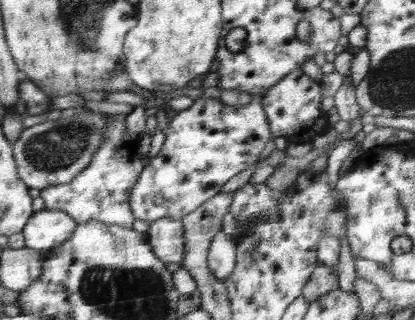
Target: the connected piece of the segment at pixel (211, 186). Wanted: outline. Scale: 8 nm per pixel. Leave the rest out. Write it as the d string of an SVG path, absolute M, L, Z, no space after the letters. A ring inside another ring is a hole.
M198 98L186 110L176 111L169 119L168 128L164 130L166 140L160 152L148 163L148 169L143 169L142 175L132 188L131 206L135 219L156 221L162 217L183 220L200 205L216 196L222 185L244 171L246 167L258 161L258 155L264 151L266 143L274 139L268 131L269 121L266 121L263 104L254 98L244 107L228 105L216 98Z

